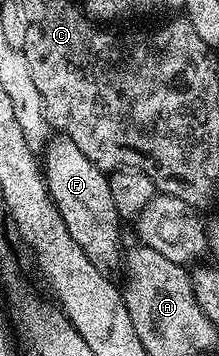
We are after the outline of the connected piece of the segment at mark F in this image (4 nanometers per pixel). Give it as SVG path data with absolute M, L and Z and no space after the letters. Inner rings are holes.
M62 133L48 138L45 143L46 155L42 156L41 165L43 175L47 178L47 188L51 194L51 200L57 205L61 217L65 221L65 229L81 250L97 269L111 273L120 266L121 247L119 251L119 222L121 216L111 192L110 178L67 135Z

